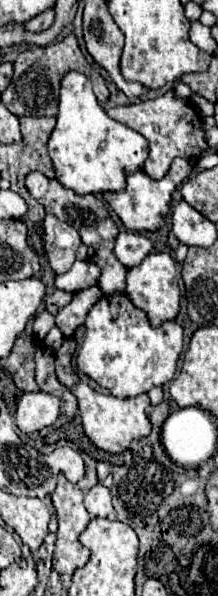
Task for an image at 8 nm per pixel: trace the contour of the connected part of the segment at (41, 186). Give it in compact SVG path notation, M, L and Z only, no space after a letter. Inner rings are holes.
M37 170L27 174L25 186L31 192L31 196L45 206L47 214L55 214L61 222L71 224L79 232L83 244L89 248L89 262L97 264L99 270L101 270L101 276L99 276L97 284L103 290L103 294L105 296L109 296L109 294L123 294L125 292L127 268L113 254L113 246L115 246L115 238L117 238L119 230L117 230L117 224L113 222L113 218L109 216L107 206L97 196L93 196L93 194L79 196L73 190L61 186L57 178L47 178L45 174L41 174Z

